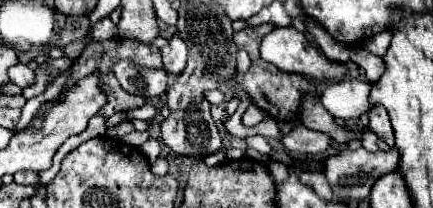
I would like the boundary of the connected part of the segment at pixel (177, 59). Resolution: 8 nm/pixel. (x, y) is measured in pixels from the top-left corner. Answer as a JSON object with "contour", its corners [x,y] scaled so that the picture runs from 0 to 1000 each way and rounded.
{"contour":[[[397,168],[388,188],[388,216],[374,226],[374,293],[379,293],[379,332],[388,351],[420,351],[425,313],[430,313],[430,207],[416,197],[411,168]]]}

